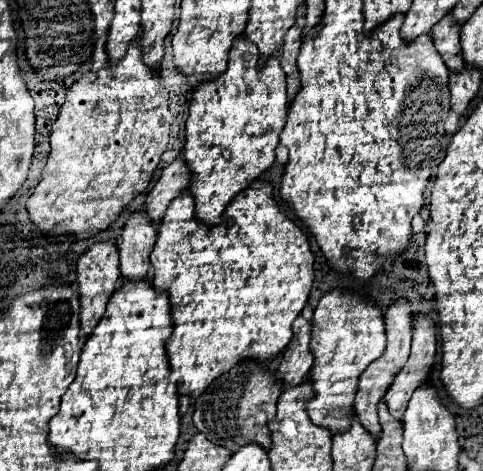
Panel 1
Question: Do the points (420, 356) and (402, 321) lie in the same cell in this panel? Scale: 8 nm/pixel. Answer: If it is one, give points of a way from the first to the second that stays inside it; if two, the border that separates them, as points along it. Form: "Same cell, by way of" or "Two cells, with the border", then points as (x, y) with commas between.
Two cells, with the border (384, 398), (385, 393), (393, 384), (397, 373), (401, 371), (405, 366), (406, 360), (409, 358), (414, 323)

